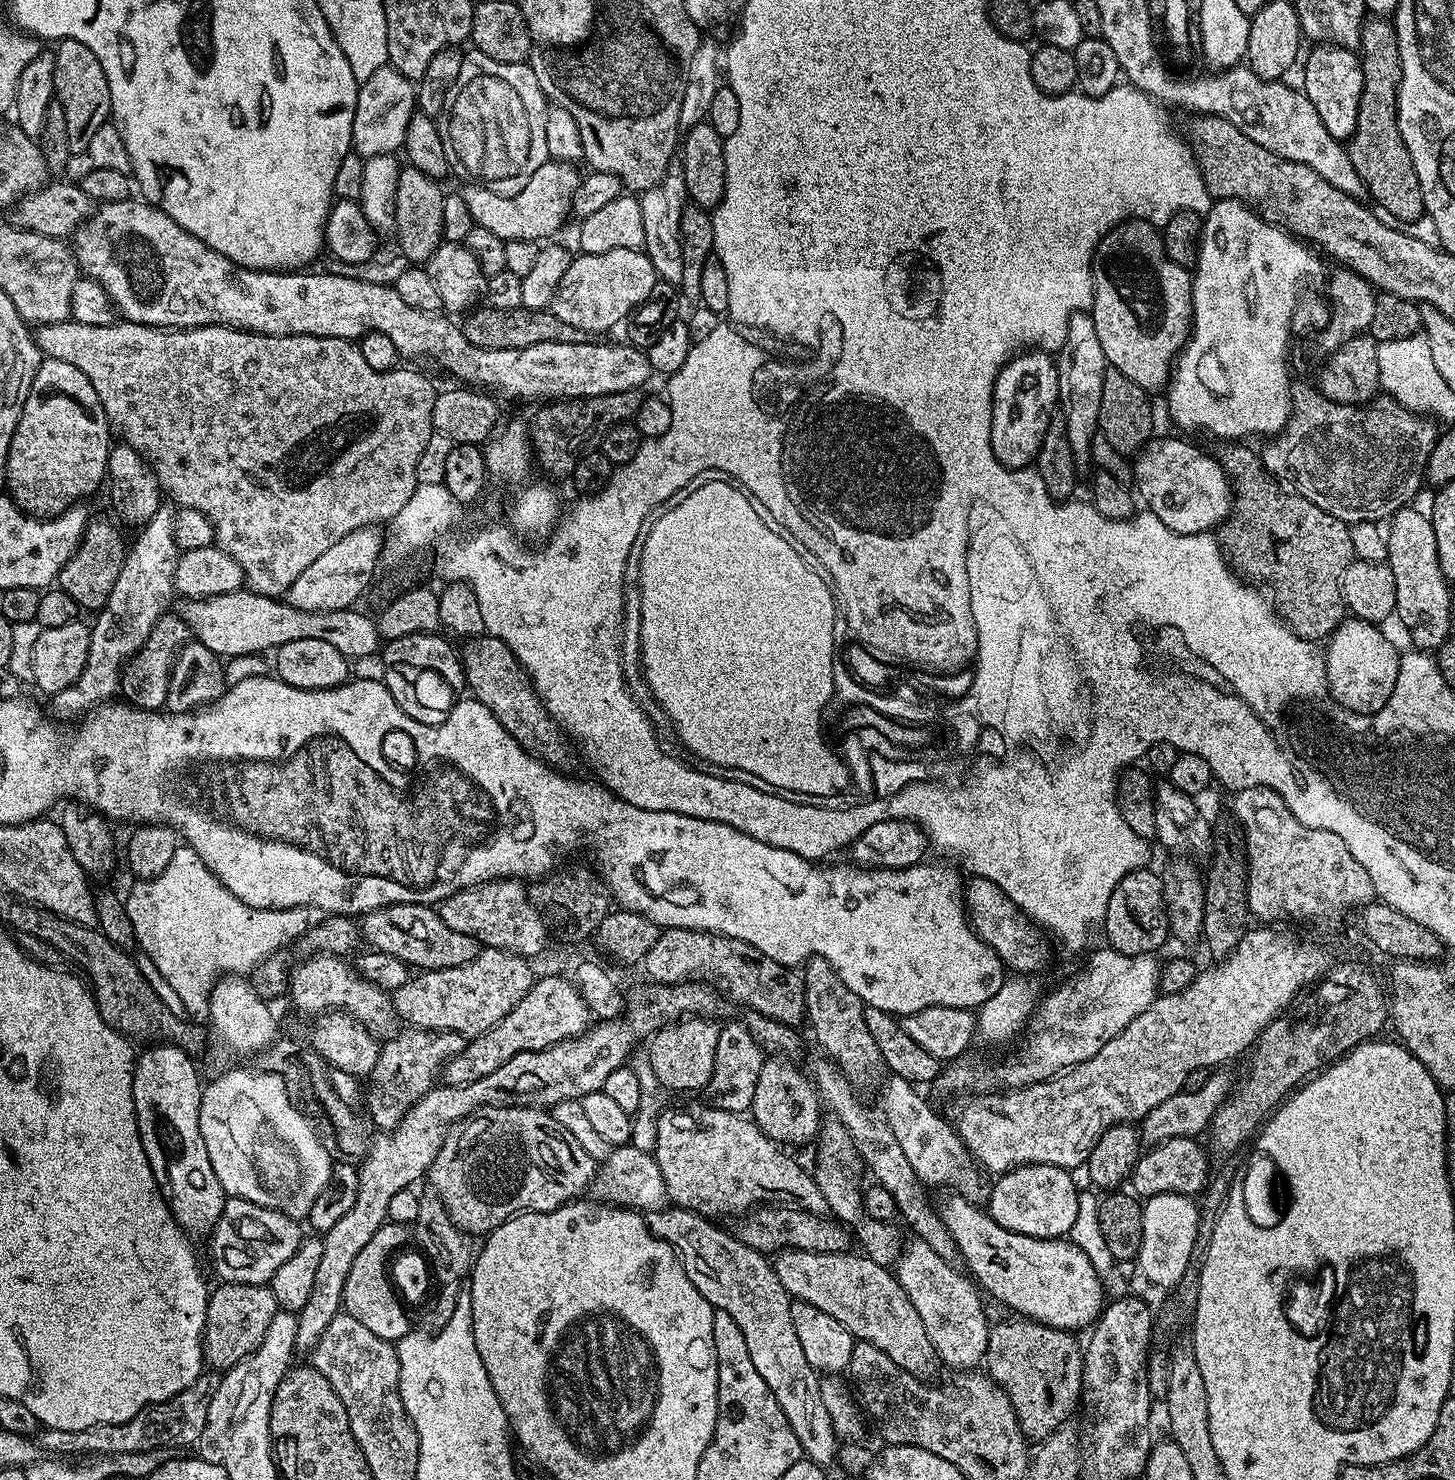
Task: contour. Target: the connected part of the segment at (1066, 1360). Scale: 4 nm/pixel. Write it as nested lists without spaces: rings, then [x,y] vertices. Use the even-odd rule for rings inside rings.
[[[1012,1318],[1001,1324],[993,1323],[988,1329],[986,1354],[982,1361],[987,1375],[1008,1395],[1016,1411],[1025,1437],[1032,1442],[1043,1442],[1054,1434],[1069,1419],[1071,1412],[1079,1405],[1084,1391],[1084,1354],[1081,1341],[1076,1341],[1071,1331],[1063,1328],[1047,1328],[1037,1320]]]

